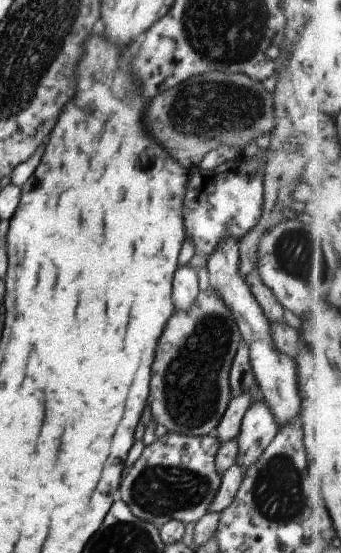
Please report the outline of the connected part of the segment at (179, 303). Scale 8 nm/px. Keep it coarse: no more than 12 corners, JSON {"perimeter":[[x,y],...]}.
{"perimeter":[[190,265],[174,272],[175,311],[190,311],[200,293],[197,273]]}

